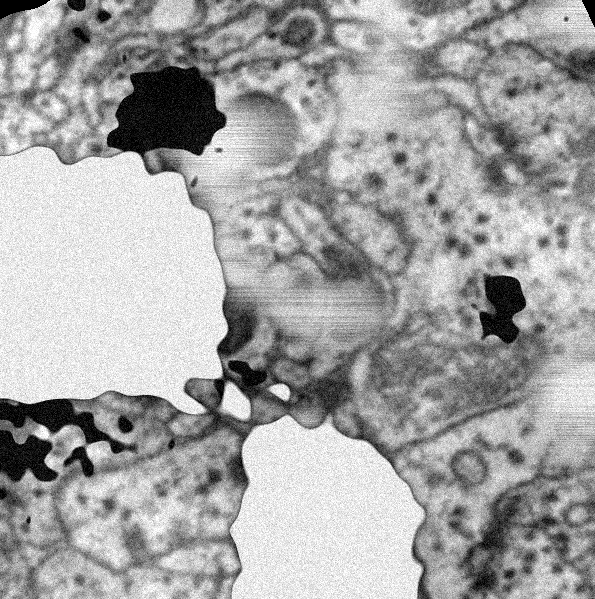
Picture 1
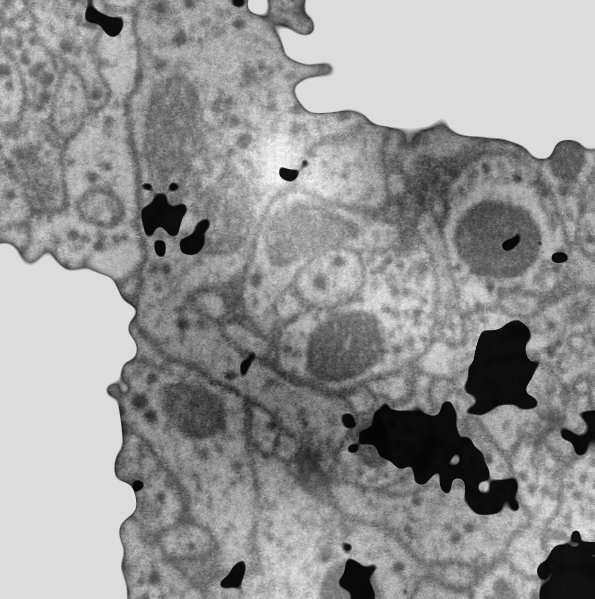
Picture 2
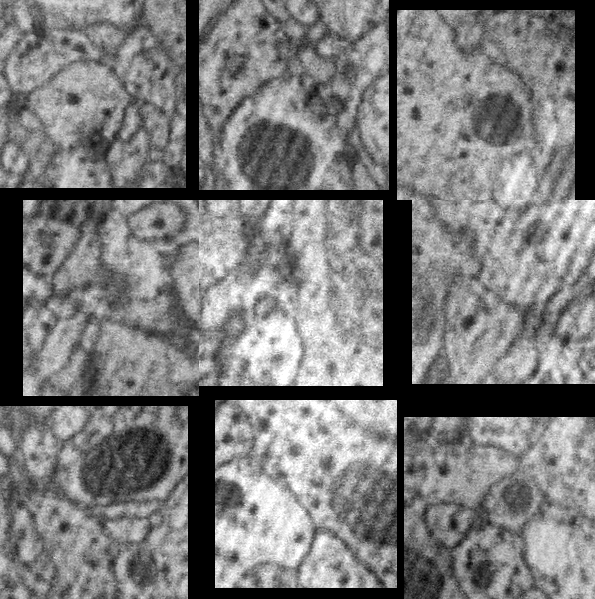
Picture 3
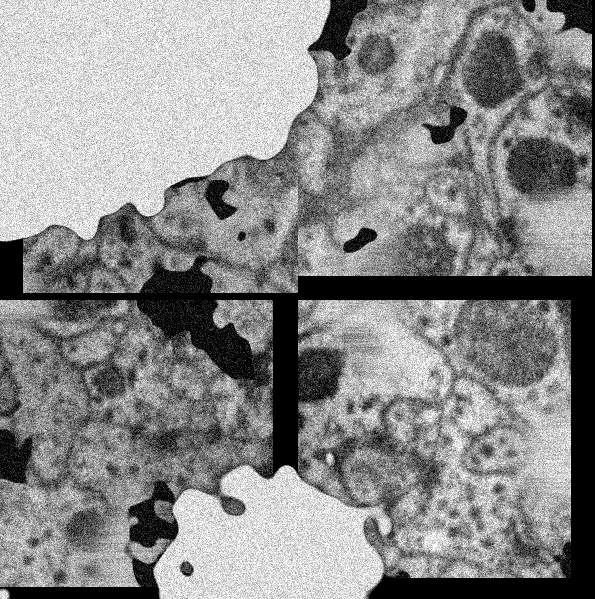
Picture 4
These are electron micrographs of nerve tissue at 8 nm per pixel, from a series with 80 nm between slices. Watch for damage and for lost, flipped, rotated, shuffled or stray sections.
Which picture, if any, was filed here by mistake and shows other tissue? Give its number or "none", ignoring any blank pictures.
none

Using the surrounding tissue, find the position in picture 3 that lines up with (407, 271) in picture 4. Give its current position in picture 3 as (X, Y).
(132, 466)

